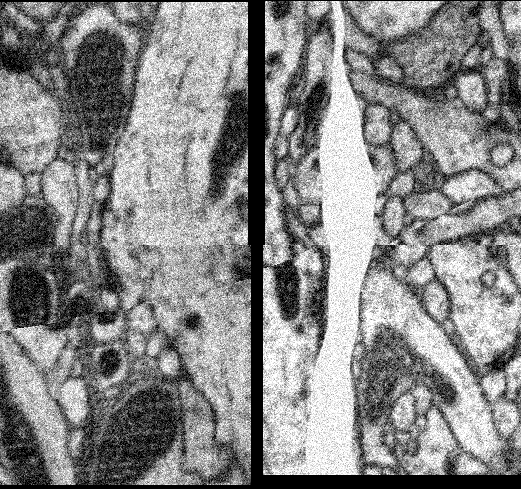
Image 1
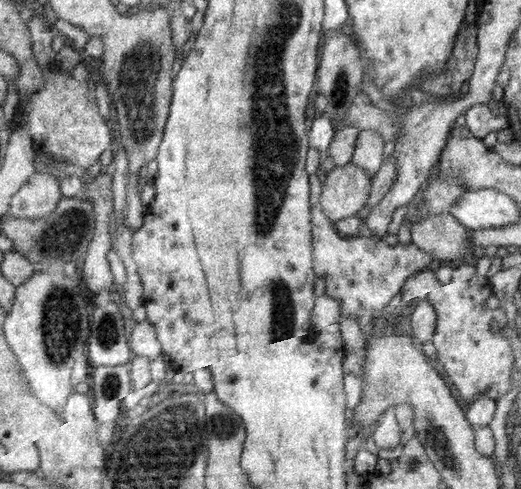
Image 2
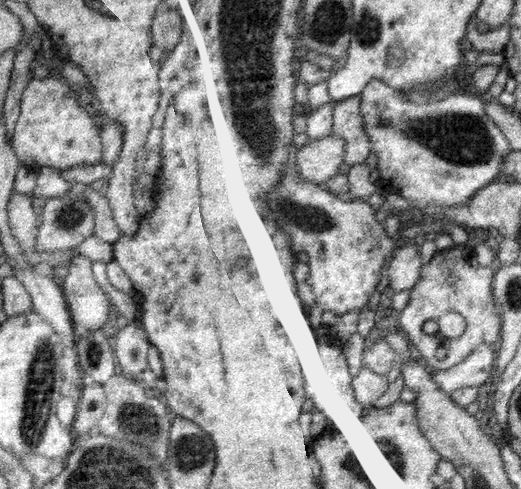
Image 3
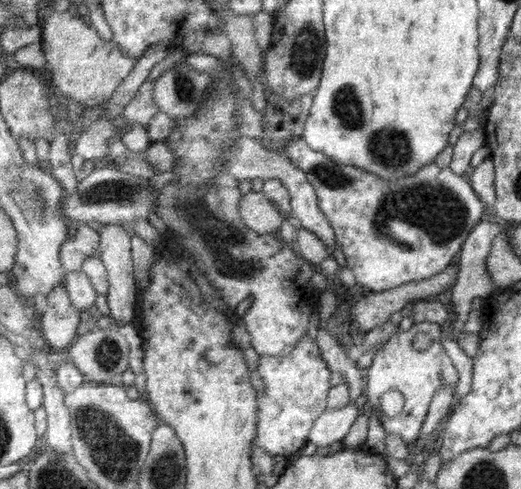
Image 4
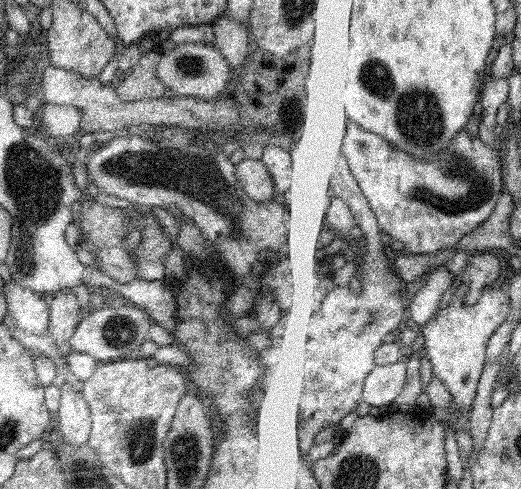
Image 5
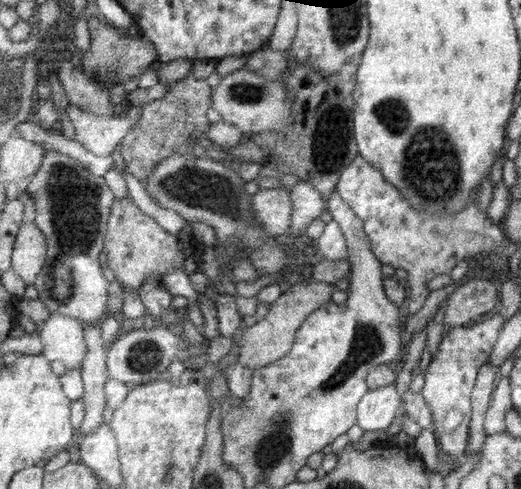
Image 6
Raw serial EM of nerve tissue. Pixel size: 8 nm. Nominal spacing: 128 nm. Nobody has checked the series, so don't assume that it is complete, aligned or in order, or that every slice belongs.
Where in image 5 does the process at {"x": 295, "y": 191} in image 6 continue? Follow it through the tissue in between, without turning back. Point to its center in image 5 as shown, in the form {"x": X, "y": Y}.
{"x": 280, "y": 163}

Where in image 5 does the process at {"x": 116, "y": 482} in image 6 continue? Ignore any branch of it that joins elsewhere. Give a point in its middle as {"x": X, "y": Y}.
{"x": 74, "y": 420}

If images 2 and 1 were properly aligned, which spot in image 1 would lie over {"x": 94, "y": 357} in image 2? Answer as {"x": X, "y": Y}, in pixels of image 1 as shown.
{"x": 90, "y": 338}

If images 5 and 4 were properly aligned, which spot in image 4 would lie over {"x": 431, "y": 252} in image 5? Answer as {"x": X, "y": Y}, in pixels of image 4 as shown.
{"x": 385, "y": 291}

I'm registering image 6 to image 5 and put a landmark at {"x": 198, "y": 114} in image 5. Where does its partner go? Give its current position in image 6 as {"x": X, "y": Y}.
{"x": 235, "y": 138}

